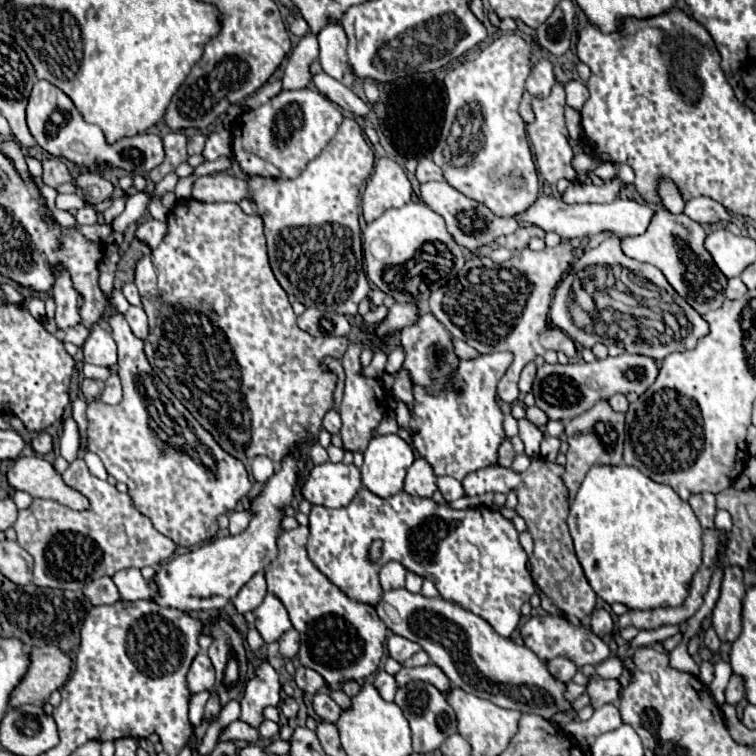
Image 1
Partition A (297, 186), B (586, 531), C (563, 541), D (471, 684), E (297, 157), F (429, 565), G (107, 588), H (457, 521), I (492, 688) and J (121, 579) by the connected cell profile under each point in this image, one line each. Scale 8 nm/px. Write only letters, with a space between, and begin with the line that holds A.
A
B
C
D I
E
F H
G
J

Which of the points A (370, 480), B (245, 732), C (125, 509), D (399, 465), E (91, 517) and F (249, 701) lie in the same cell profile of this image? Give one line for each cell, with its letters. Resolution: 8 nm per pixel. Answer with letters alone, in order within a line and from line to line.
A D
B
C E
F

